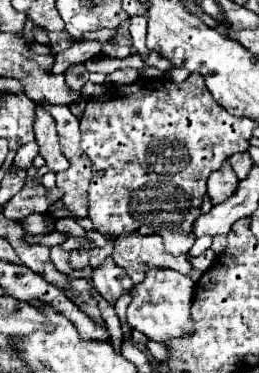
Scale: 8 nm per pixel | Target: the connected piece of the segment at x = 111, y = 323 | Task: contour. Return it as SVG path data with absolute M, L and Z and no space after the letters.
M87 279L87 281L89 281L89 285L91 285L91 295L97 299L99 308L101 309L101 315L110 334L111 345L119 354L121 353L121 344L123 340L120 320L115 312L114 307L111 307L109 303L107 303L107 301L105 301L105 299L103 299L99 293L97 293L95 287L93 287L92 279Z

